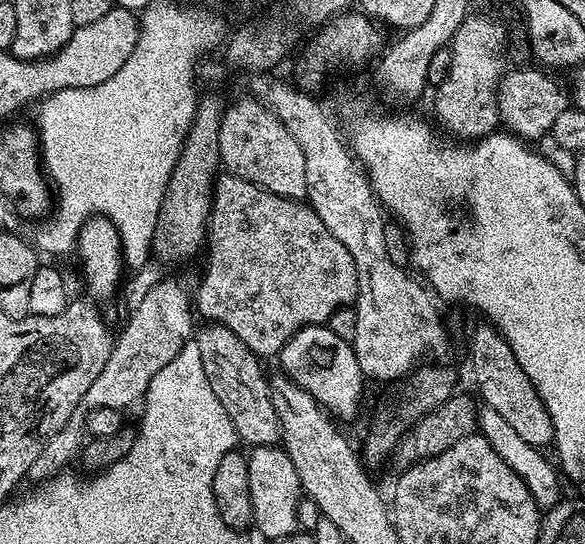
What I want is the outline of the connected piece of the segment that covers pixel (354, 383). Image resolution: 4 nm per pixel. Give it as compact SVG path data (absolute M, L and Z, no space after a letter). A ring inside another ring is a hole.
M327 324L302 328L280 349L279 369L287 377L314 396L329 415L340 418L352 418L360 406L360 393L364 390L366 379L358 368L358 356L352 343L334 336ZM337 414L337 416L336 416Z

